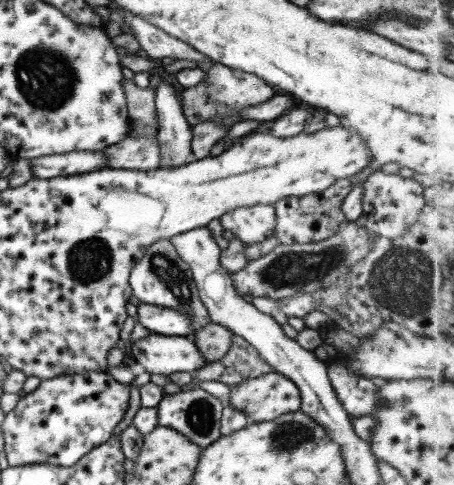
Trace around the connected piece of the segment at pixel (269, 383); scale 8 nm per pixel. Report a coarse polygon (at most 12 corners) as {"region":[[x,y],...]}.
{"region":[[275,371],[231,385],[251,422],[297,412],[297,385]]}

